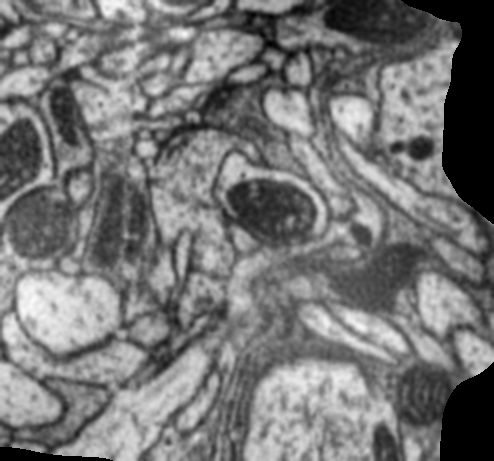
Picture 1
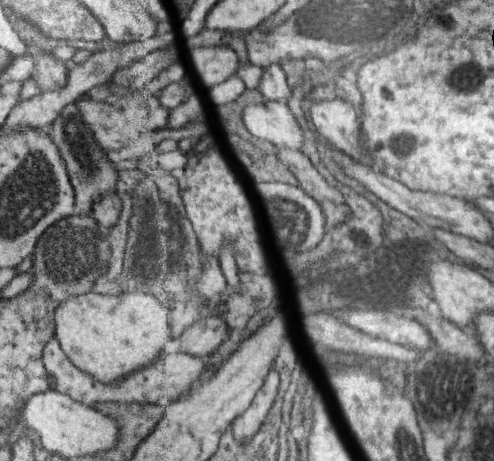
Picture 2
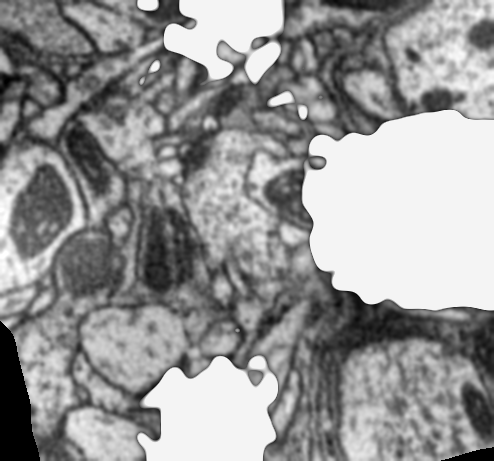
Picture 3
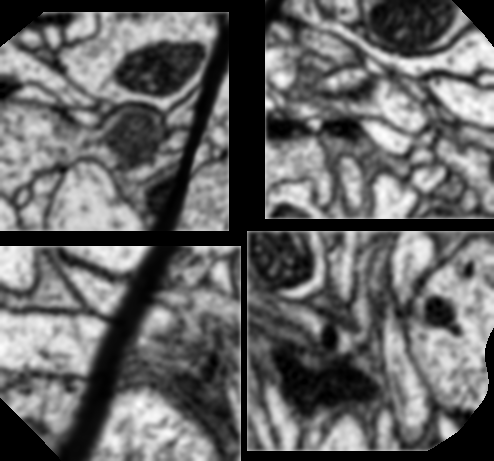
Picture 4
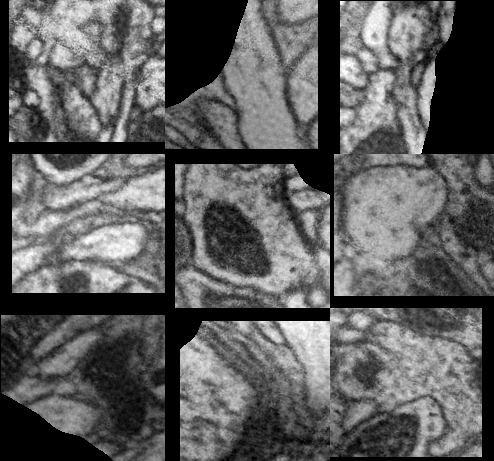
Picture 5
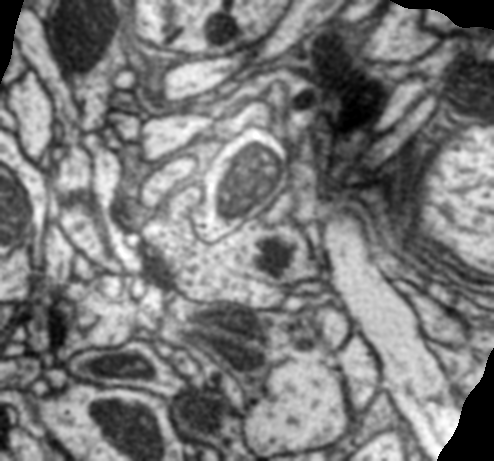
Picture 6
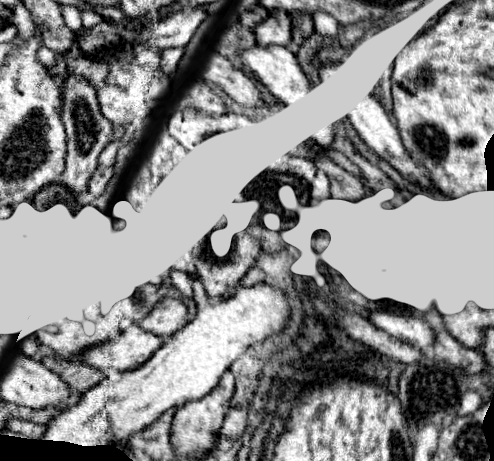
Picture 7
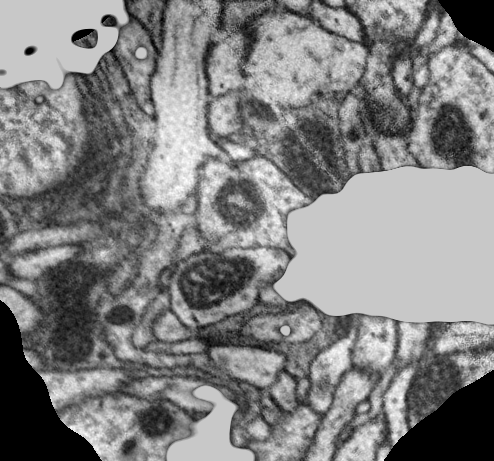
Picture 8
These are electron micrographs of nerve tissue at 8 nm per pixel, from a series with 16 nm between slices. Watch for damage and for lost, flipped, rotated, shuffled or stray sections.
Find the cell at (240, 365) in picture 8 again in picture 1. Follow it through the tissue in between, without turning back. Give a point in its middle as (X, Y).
(290, 111)

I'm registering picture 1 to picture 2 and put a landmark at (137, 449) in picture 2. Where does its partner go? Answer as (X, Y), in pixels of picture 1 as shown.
(82, 429)

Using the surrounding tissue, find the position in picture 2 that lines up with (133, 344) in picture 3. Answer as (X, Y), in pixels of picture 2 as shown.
(111, 334)

